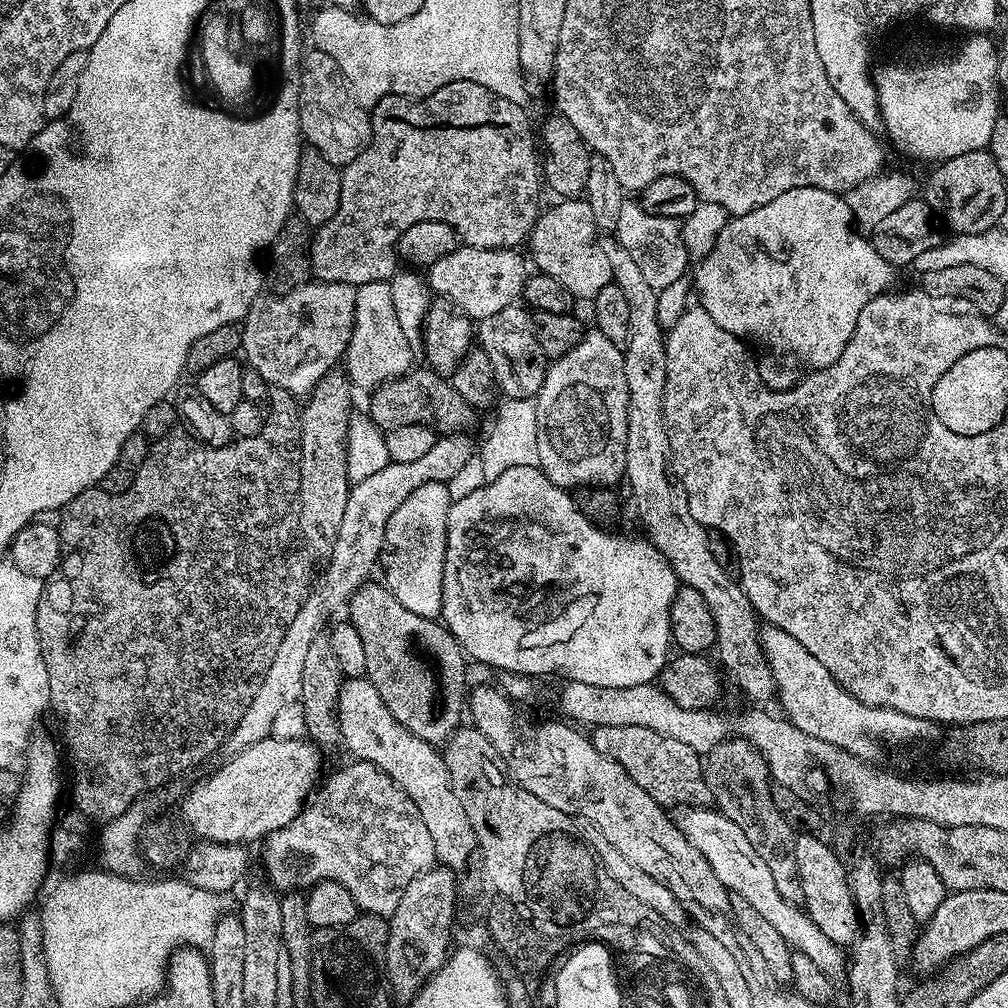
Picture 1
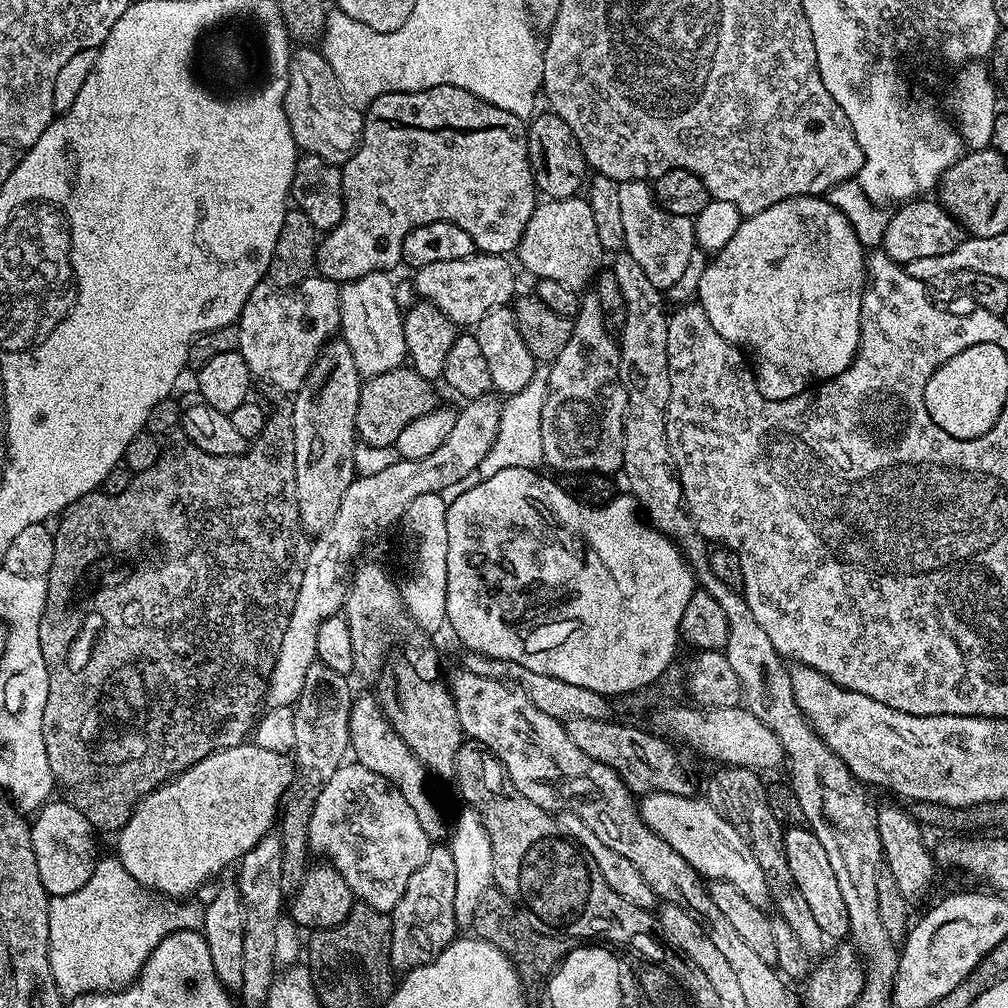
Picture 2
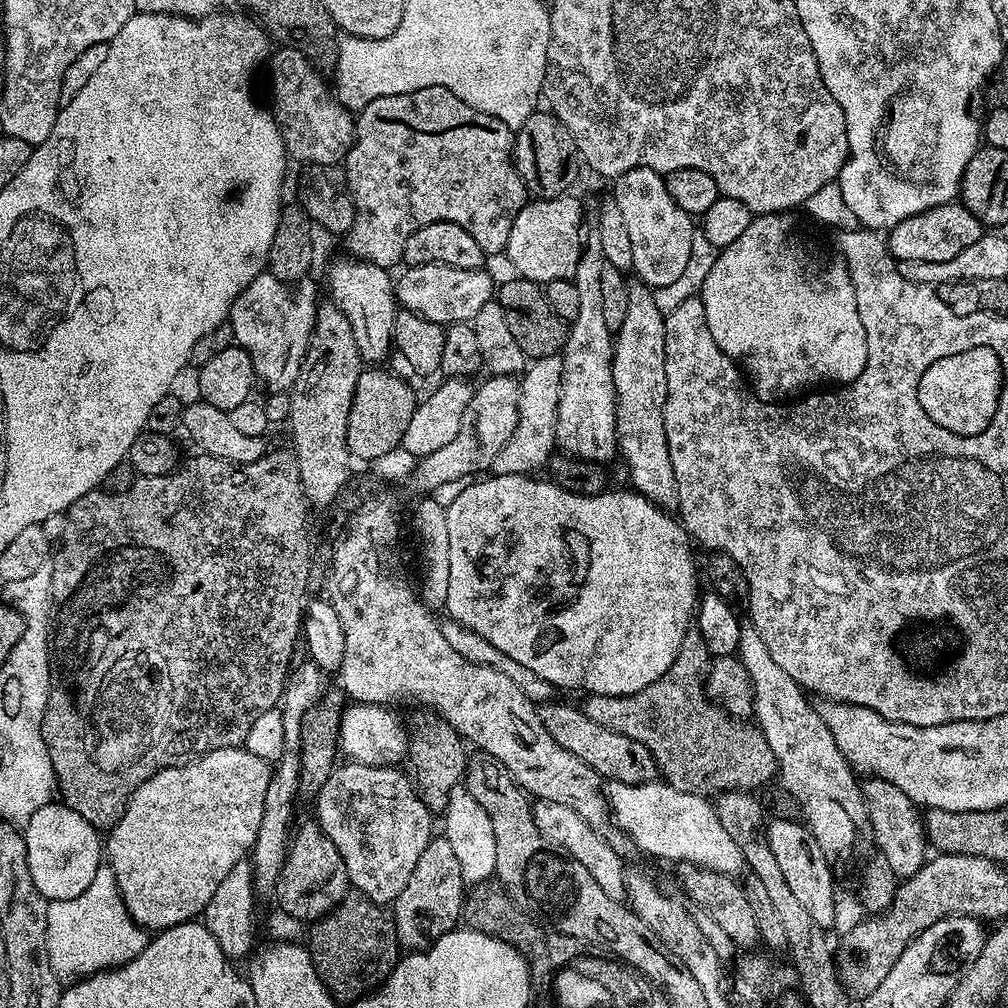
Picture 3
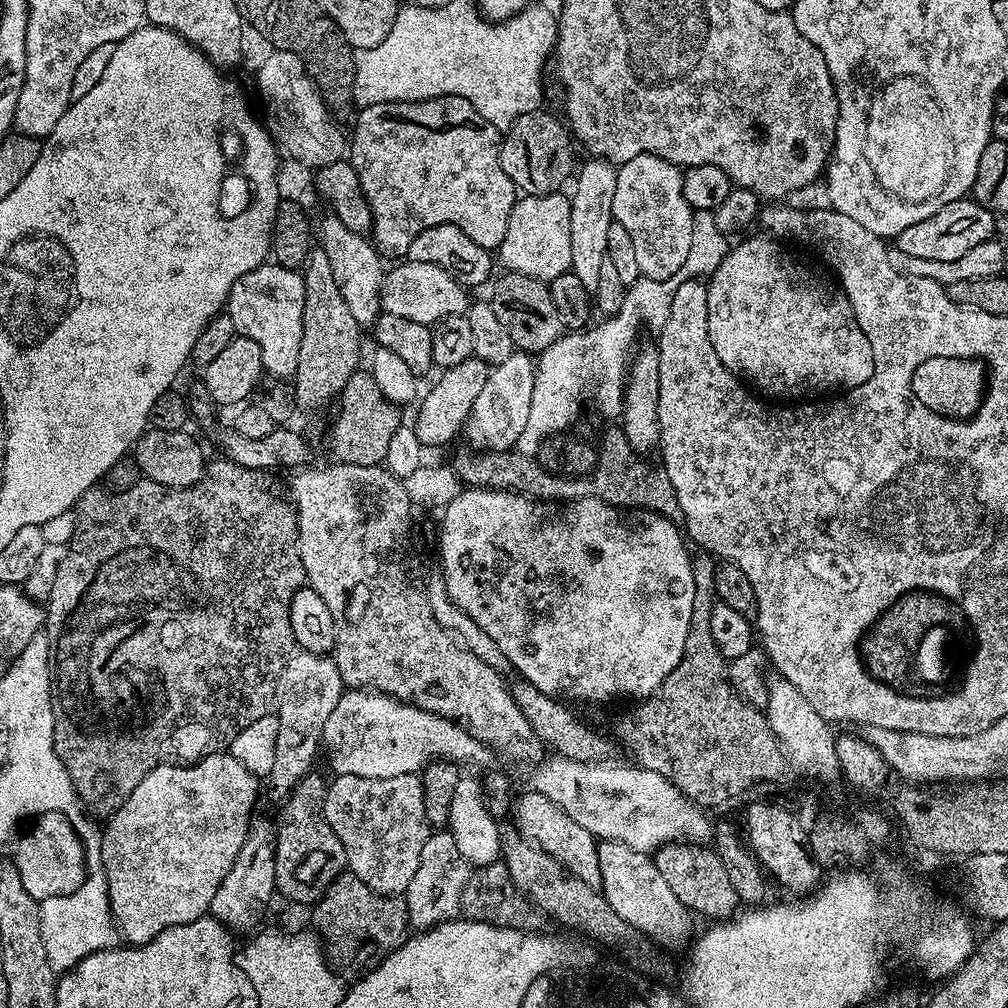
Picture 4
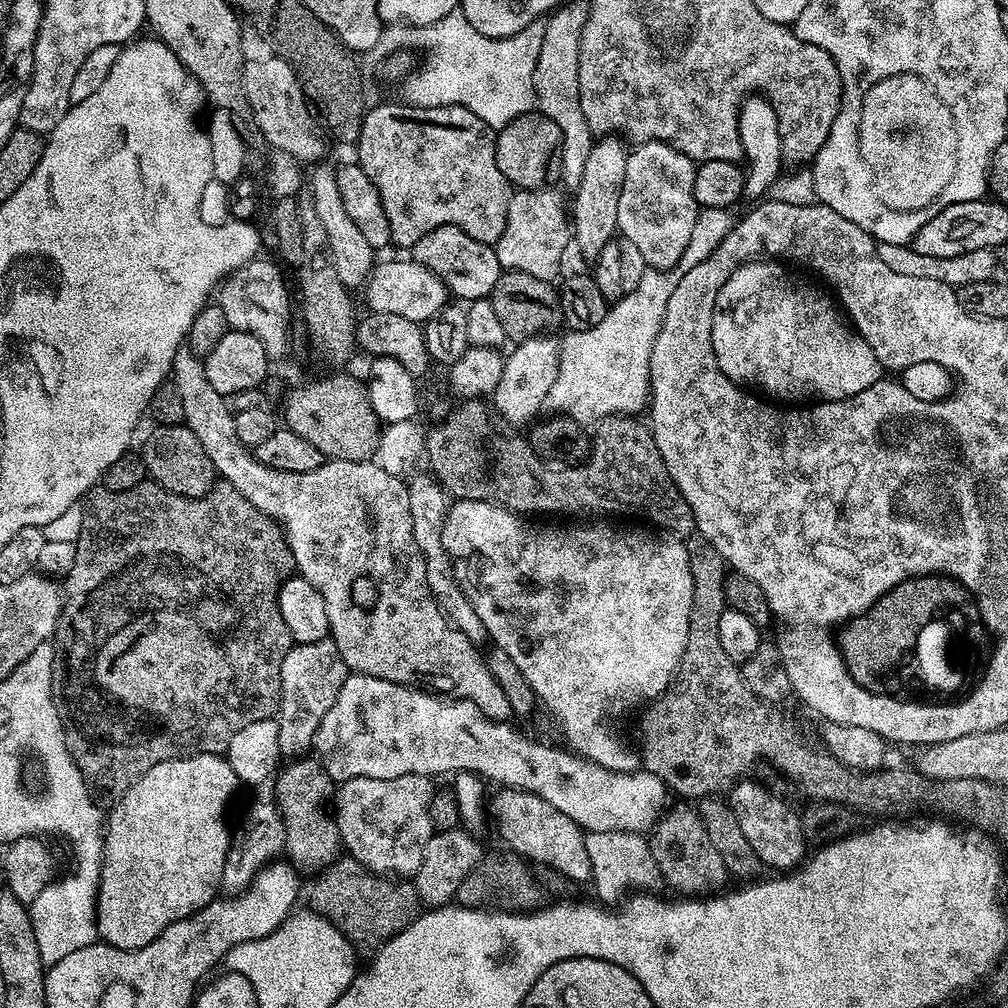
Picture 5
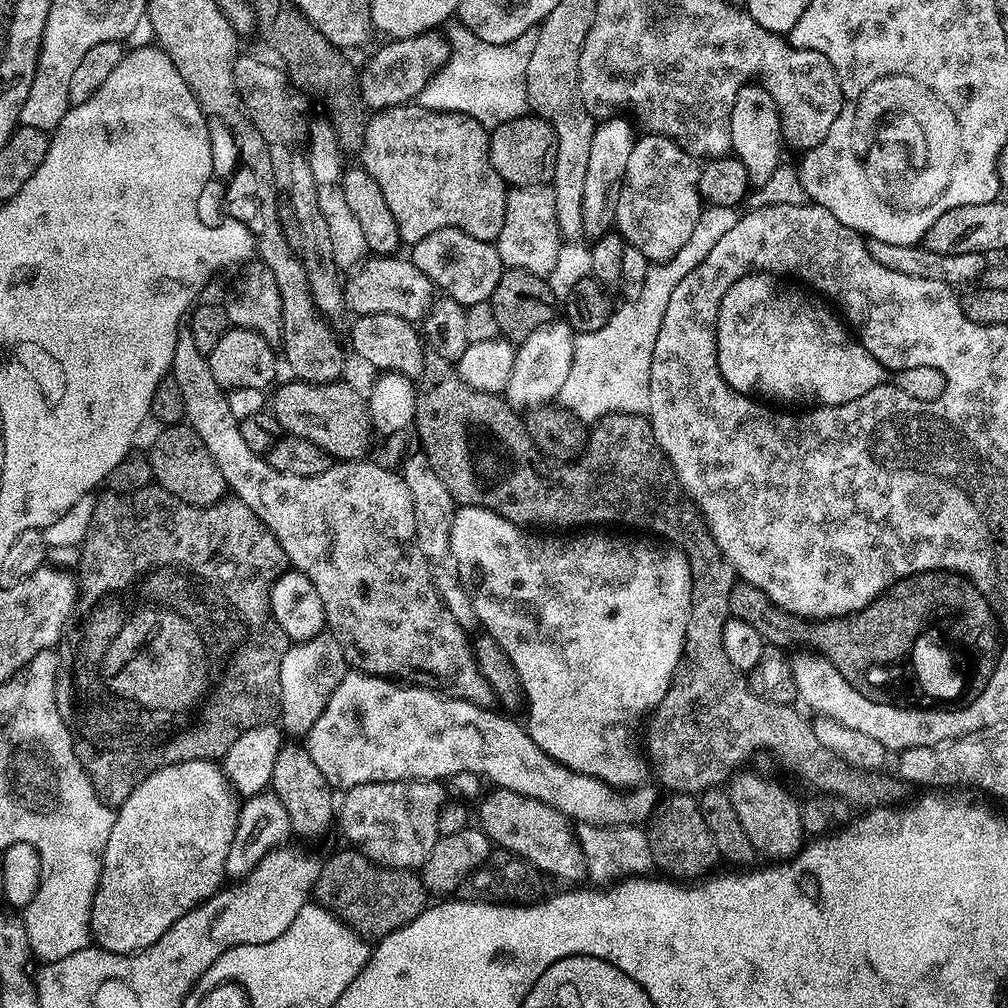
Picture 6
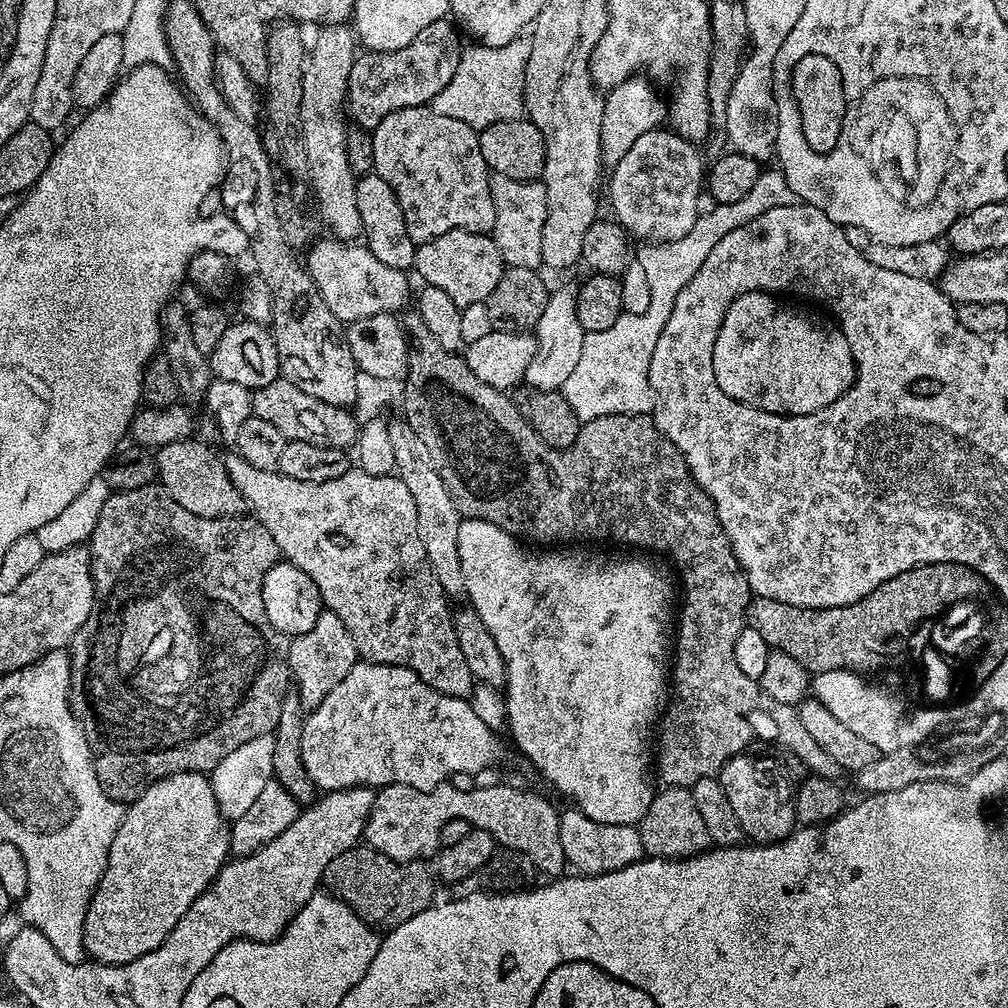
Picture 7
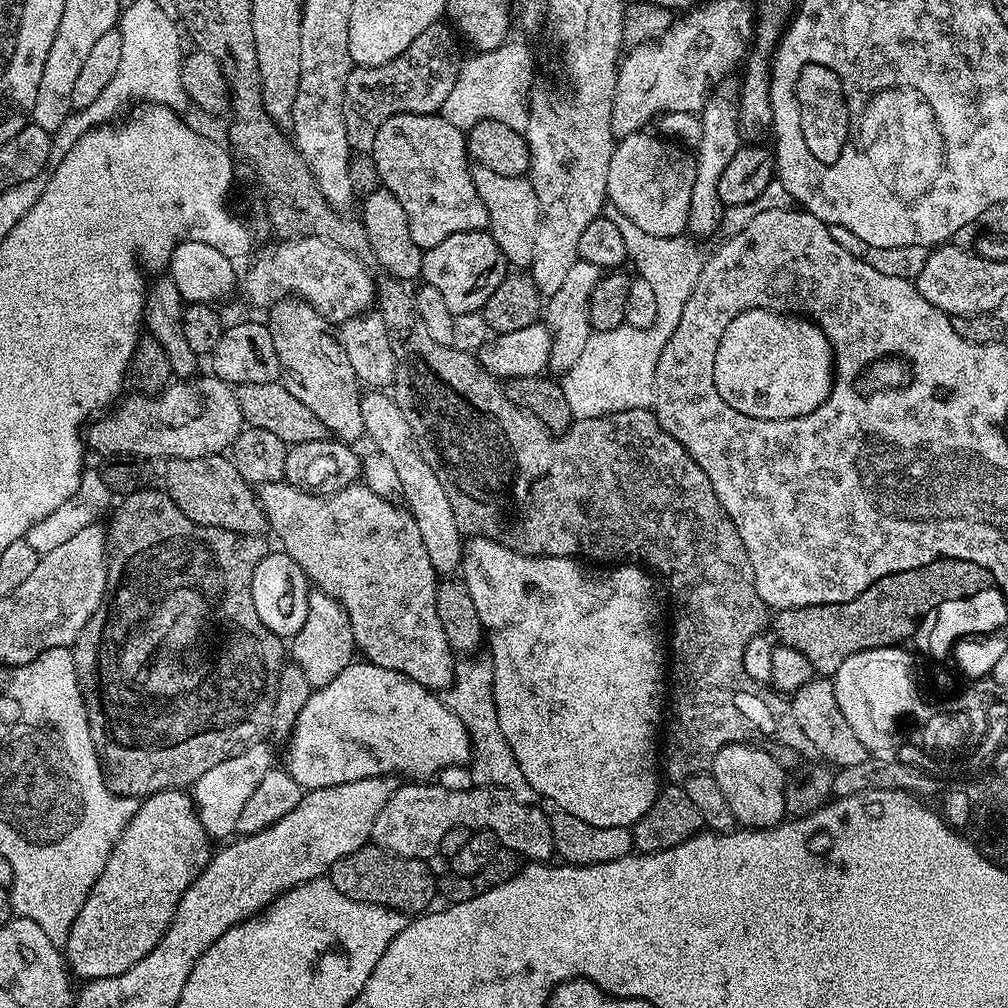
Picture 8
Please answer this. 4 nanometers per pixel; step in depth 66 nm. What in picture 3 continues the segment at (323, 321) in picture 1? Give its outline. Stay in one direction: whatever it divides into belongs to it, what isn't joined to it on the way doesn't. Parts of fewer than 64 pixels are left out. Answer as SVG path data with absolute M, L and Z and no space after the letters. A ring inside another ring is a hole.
M265 270L238 294L230 323L235 343L250 354L257 377L272 388L291 389L315 326L316 288L311 279L285 282Z

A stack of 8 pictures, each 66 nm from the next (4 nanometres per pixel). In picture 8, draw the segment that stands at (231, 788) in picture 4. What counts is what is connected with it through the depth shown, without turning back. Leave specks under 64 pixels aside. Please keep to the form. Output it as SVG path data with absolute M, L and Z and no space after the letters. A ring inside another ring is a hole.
M163 788L153 796L143 797L126 830L122 830L98 882L94 882L82 910L78 910L70 926L66 941L66 964L71 975L81 976L84 982L110 978L126 974L130 966L142 962L142 958L146 958L146 954L158 946L172 925L178 902L182 902L182 894L186 894L186 890L212 859L214 845L211 843L213 841L201 826L196 805L185 789Z

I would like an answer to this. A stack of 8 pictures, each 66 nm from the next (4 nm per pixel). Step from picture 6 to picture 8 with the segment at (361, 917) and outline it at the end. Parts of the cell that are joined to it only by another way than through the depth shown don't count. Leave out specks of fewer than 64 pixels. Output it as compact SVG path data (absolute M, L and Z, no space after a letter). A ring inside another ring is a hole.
M369 842L354 850L354 854L338 858L330 879L339 892L352 900L378 904L405 914L423 914L433 907L432 899L436 896L436 880L428 867L425 861L396 856Z

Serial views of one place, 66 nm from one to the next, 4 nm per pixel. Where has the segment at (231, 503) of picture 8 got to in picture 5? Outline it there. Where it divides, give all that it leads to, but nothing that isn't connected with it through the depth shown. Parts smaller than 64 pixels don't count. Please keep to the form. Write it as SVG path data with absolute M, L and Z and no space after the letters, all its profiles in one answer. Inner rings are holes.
M185 423L160 426L155 430L157 432L145 442L142 449L151 483L195 500L211 492L217 483L218 473L210 462L210 454L206 454L202 442L198 442L198 434L194 434L194 430L190 430Z

